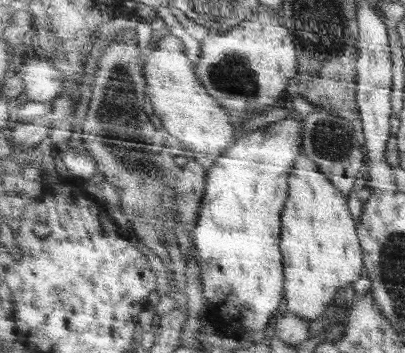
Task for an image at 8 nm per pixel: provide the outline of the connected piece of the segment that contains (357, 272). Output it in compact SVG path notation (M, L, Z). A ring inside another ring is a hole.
M304 153L291 177L282 233L286 265L286 307L288 313L315 321L335 303L339 291L352 288L363 277L366 254L358 234L358 222L350 209L350 198L339 191L321 167Z

